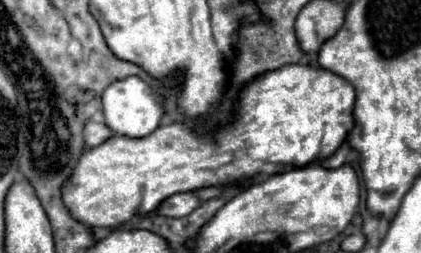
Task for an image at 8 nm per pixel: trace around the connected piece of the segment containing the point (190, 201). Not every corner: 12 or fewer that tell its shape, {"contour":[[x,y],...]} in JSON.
{"contour":[[193,192],[165,198],[157,214],[183,218],[201,202]]}

